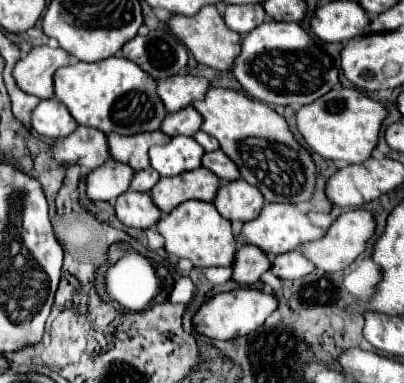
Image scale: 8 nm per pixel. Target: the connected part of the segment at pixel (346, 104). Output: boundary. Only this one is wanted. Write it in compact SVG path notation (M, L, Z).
M336 87L328 91L324 97L312 101L310 105L300 107L300 111L296 113L296 123L306 145L324 159L362 163L370 157L372 149L378 145L378 133L386 115L388 115L386 107L370 99L362 91Z

